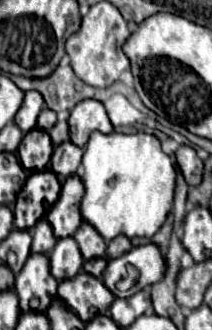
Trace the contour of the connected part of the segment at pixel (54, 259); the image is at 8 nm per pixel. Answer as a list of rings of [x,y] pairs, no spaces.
[[[60,238],[50,254],[50,272],[52,276],[62,282],[66,278],[72,278],[82,270],[84,258],[80,254],[80,248],[74,238]]]

